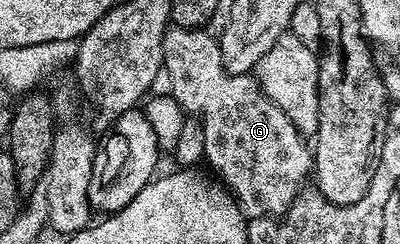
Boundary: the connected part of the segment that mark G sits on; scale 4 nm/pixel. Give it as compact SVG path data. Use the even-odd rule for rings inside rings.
M170 26L163 37L163 57L165 58L164 66L171 73L171 96L175 102L180 105L186 116L192 117L196 122L201 123L203 131L203 149L205 150L204 162L209 162L208 170L228 189L234 201L237 203L241 214L246 220L264 219L266 217L280 217L285 214L288 207L295 201L295 197L306 186L305 178L310 178L313 171L313 152L310 144L305 144L306 136L298 131L285 114L265 96L261 90L261 84L257 82L252 74L246 75L229 75L223 67L222 58L220 57L220 45L214 36L209 35L205 29L190 29L188 27Z

